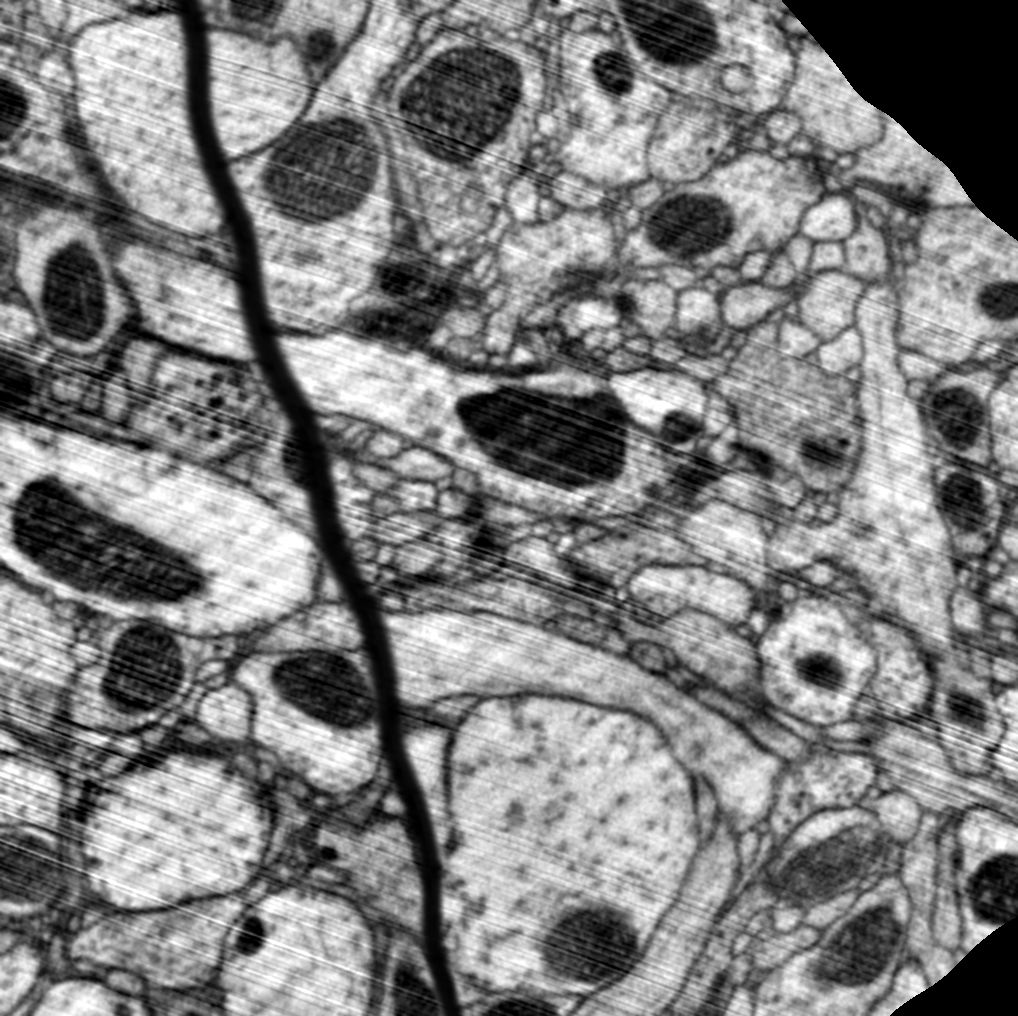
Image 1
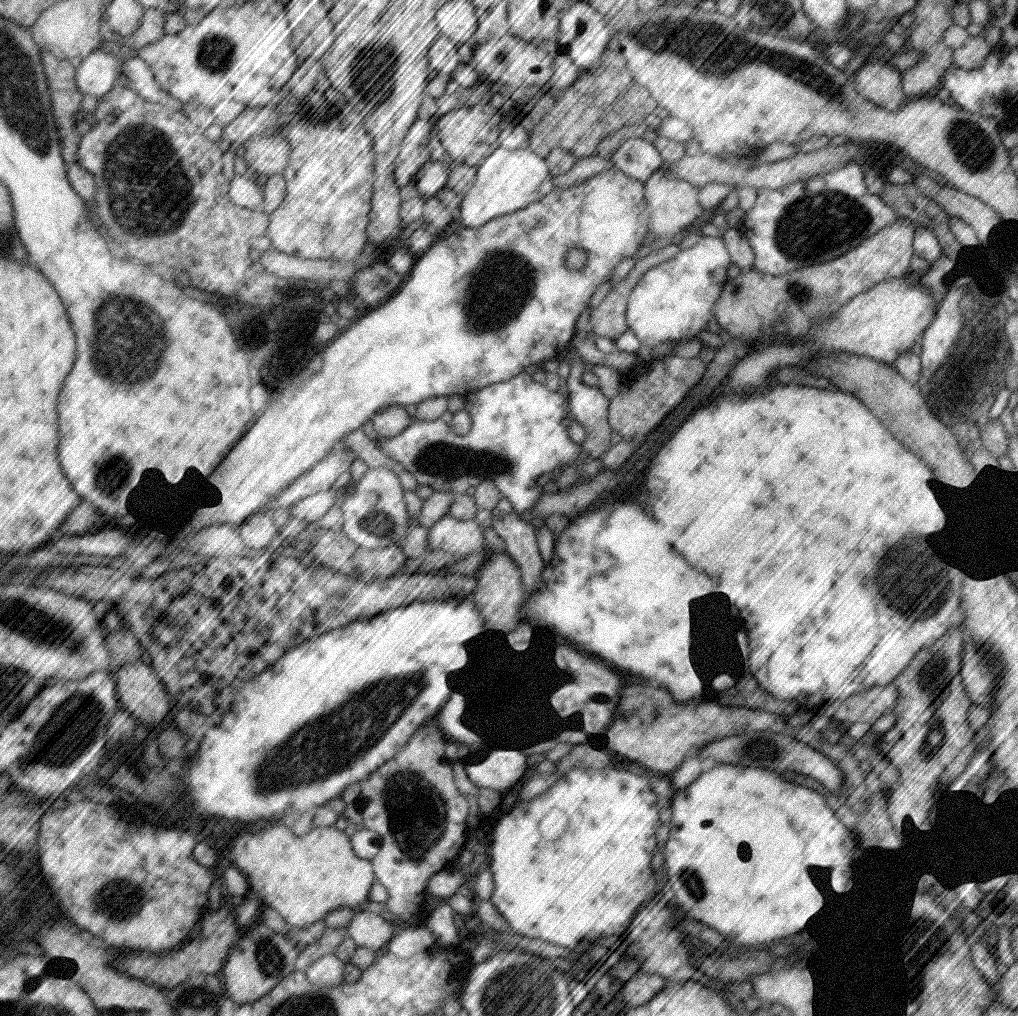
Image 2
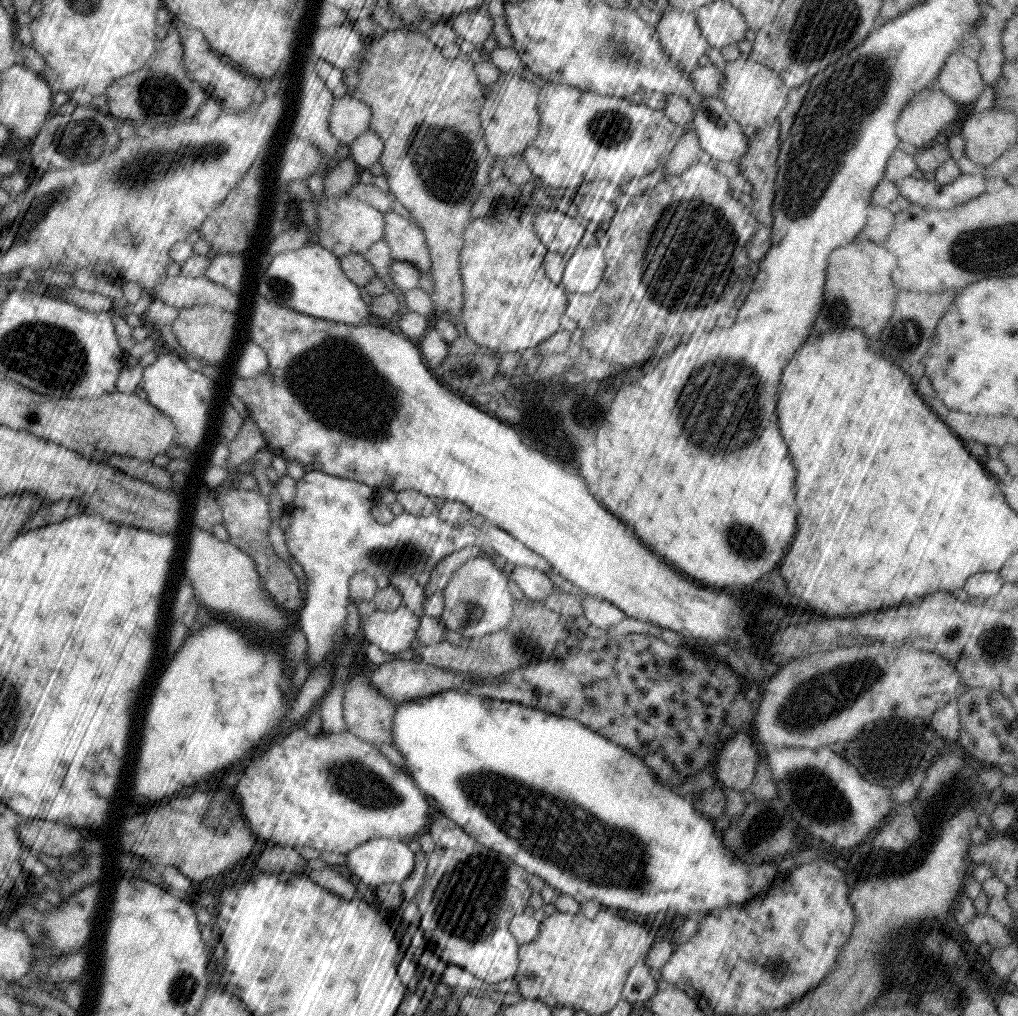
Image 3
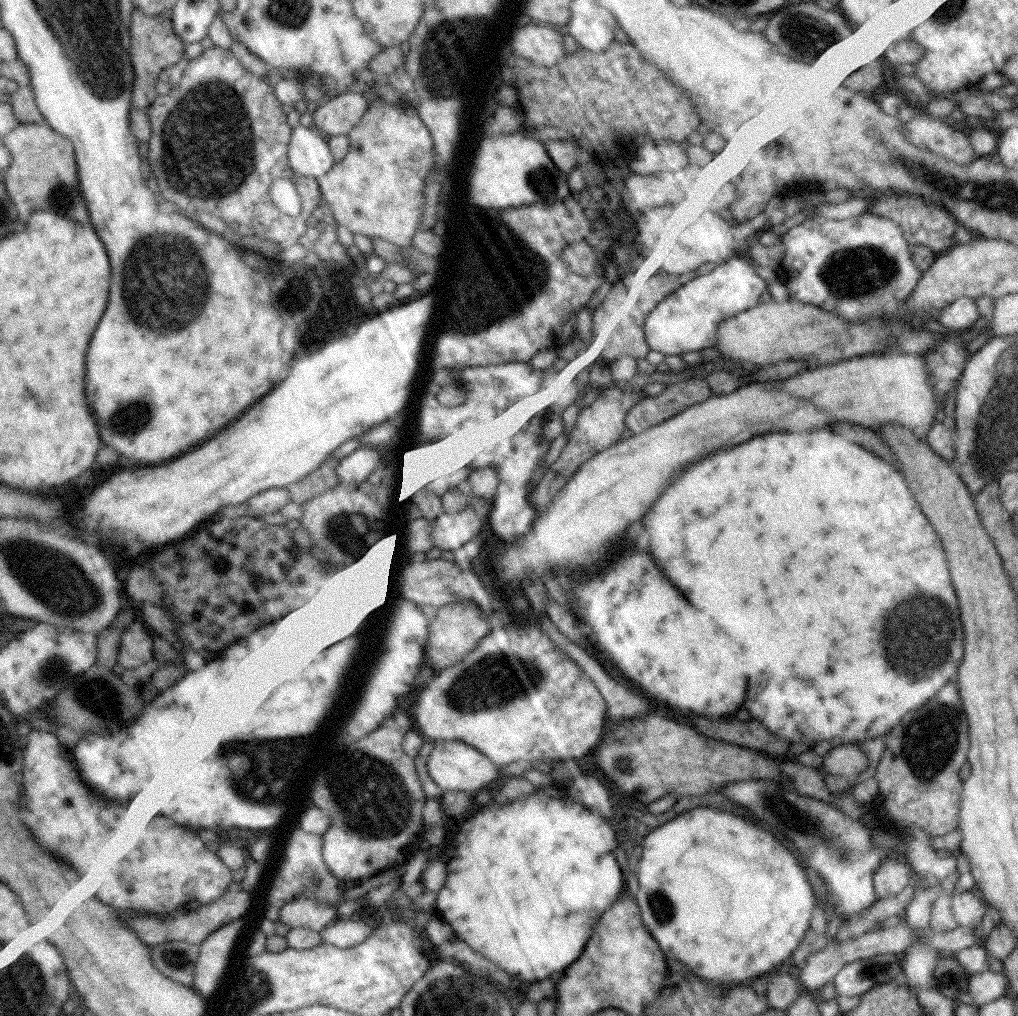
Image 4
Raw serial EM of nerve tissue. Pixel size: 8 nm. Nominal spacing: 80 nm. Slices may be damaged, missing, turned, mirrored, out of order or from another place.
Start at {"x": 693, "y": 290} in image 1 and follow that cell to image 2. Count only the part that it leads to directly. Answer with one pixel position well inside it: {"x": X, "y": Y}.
{"x": 470, "y": 135}

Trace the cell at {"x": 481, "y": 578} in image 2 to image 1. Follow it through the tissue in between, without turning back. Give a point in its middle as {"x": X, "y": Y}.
{"x": 333, "y": 627}

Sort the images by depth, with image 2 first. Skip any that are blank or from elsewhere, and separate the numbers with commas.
2, 3, 4, 1

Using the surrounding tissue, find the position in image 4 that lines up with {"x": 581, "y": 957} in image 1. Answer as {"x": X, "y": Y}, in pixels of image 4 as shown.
{"x": 920, "y": 646}

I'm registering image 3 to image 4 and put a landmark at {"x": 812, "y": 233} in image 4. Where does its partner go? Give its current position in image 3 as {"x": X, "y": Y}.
{"x": 95, "y": 319}

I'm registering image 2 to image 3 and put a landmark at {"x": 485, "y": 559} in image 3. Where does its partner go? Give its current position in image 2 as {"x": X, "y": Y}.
{"x": 366, "y": 472}

